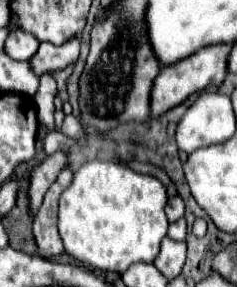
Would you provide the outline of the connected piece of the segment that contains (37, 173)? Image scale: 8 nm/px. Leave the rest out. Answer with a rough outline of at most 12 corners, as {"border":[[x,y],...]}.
{"border":[[55,153],[31,169],[29,201],[37,213],[45,191],[67,167],[67,155]]}

